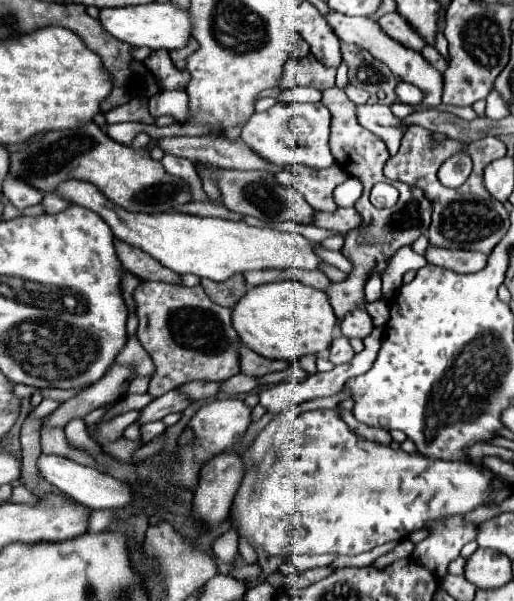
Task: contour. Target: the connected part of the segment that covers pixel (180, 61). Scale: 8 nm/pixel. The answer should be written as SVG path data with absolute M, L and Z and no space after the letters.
M190 38L190 42L188 42L184 48L180 48L180 50L170 50L170 58L172 58L174 66L176 66L178 70L184 70L184 68L186 68L186 58L188 58L196 48L198 48L198 42L196 42L194 38Z

